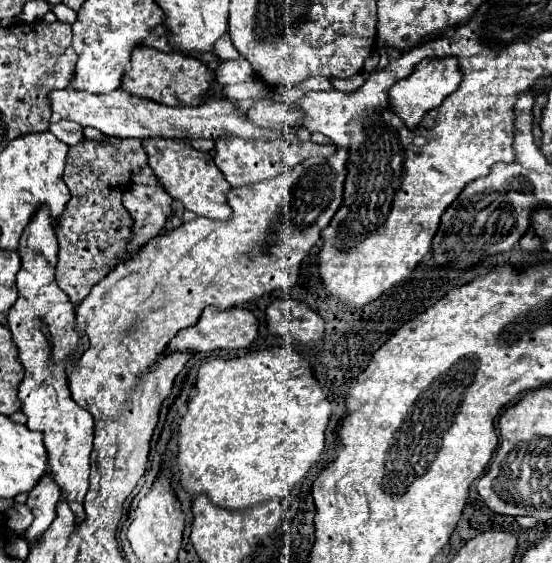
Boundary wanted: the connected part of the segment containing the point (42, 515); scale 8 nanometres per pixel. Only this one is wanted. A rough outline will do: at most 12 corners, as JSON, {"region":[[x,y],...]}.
{"region":[[49,472],[27,496],[35,516],[25,540],[35,542],[55,520],[61,498]]}

